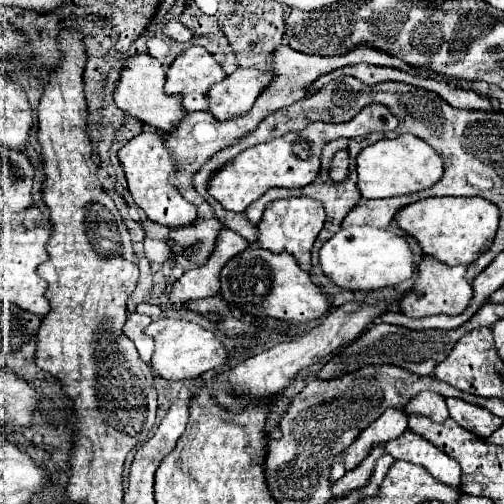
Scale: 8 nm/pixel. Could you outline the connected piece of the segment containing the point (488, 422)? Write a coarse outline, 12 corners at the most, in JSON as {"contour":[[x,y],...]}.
{"contour":[[449,397],[449,416],[463,429],[487,439],[503,425],[491,411]]}

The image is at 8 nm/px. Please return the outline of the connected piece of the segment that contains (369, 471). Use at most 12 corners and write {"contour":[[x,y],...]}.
{"contour":[[377,445],[369,457],[345,477],[333,483],[335,497],[363,489],[379,457],[385,455]]}

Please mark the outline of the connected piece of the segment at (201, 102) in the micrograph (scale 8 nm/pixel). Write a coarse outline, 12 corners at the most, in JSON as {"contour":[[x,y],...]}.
{"contour":[[199,45],[169,67],[165,93],[207,111],[207,89],[225,71]]}

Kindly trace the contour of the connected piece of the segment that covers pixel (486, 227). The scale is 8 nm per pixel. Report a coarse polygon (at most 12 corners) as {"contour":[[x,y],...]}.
{"contour":[[433,197],[393,221],[425,255],[469,265],[491,247],[499,209]]}

